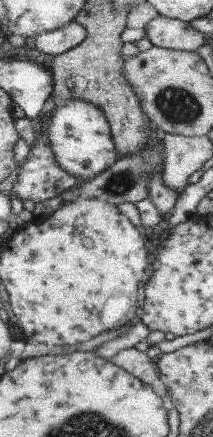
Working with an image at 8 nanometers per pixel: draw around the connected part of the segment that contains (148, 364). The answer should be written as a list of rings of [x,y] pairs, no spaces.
[[[128,348],[118,352],[109,360],[126,373],[132,374],[142,384],[150,386],[152,392],[156,393],[156,396],[162,397],[165,390],[164,385],[160,382],[154,360],[150,360],[144,352]]]

